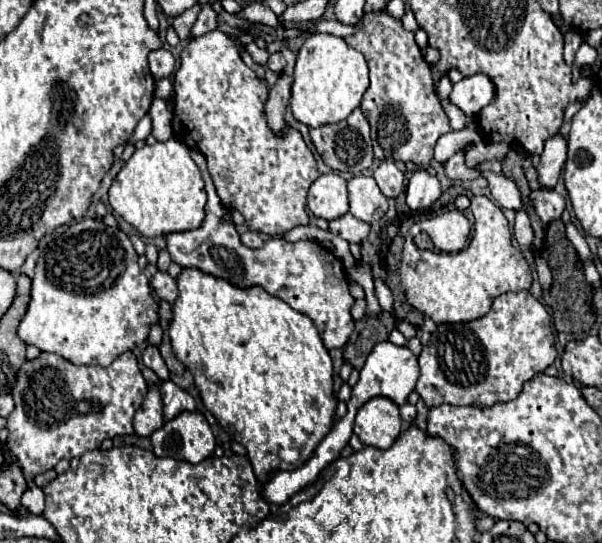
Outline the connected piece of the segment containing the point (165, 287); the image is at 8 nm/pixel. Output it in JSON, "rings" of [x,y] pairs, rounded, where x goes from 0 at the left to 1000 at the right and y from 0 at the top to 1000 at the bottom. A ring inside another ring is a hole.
{"rings":[[[261,499],[257,503],[257,510],[254,510],[254,517],[251,517],[251,525],[254,525],[254,532],[257,532],[257,540],[267,547],[267,551],[274,551],[274,554],[281,554],[281,558],[287,558],[291,551],[294,551],[294,521],[291,521],[291,514],[281,506],[281,503],[271,503],[271,499]]]}

